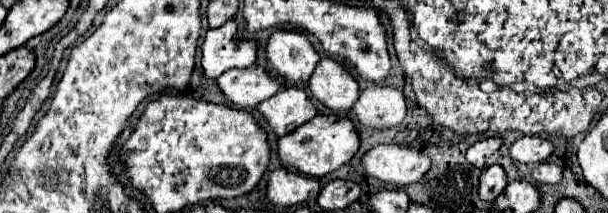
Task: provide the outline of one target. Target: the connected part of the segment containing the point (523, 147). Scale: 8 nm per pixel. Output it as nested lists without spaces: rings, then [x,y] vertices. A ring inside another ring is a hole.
[[[524,136],[516,140],[510,148],[510,156],[524,164],[540,164],[546,162],[554,152],[554,144],[540,136]]]

